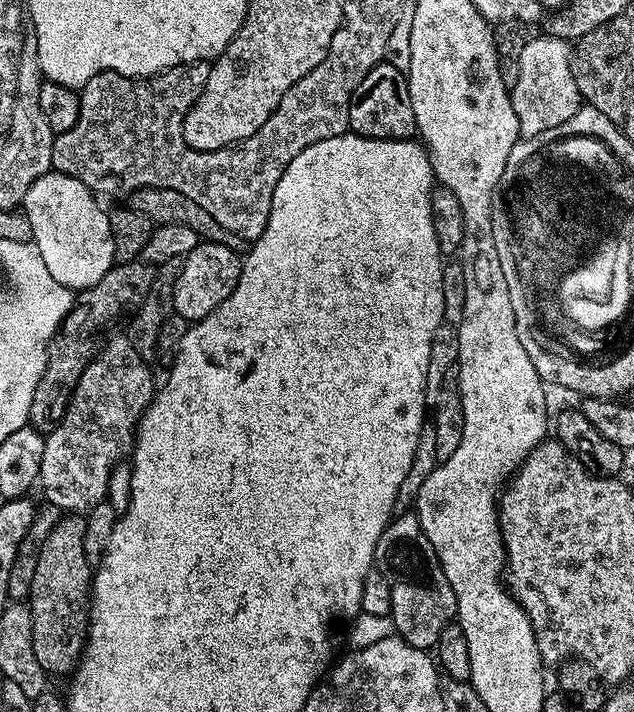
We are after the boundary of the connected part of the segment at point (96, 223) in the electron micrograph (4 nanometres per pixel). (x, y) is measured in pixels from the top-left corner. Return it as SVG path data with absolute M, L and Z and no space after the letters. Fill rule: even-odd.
M55 170L42 174L42 178L26 190L22 211L30 222L30 240L38 254L42 254L42 262L46 262L46 270L50 270L54 282L83 290L94 286L94 282L100 281L102 274L112 268L116 260L114 238L108 212L99 203L103 204L81 180Z

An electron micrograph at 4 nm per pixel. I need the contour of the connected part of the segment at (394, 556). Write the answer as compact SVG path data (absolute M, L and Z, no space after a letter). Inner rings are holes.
M400 514L388 521L376 543L374 564L390 586L395 635L415 648L435 649L442 630L456 620L456 595L415 514Z

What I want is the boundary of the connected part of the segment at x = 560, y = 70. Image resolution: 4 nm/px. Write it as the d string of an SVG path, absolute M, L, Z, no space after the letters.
M541 34L533 38L525 39L524 49L516 63L518 74L516 80L510 85L512 93L512 105L514 114L518 114L518 130L523 138L534 138L535 135L545 133L546 130L554 130L562 126L564 122L574 118L582 107L582 97L576 81L576 69L574 67L574 48L567 40L559 40L557 36Z

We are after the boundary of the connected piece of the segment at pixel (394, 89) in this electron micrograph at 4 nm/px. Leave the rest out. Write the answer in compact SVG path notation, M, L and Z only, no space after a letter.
M382 62L362 78L362 86L352 95L350 114L348 115L349 129L355 135L364 136L367 140L406 140L417 135L414 122L414 106L410 106L410 90L408 78L403 67L395 68L389 62Z

